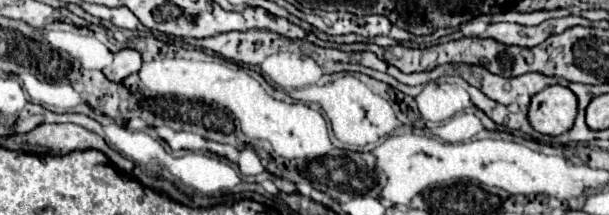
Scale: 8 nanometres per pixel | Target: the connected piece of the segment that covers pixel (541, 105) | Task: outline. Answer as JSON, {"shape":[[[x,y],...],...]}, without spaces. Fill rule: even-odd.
{"shape":[[[548,86],[538,92],[528,110],[528,120],[534,130],[548,136],[560,136],[574,124],[578,100],[566,86]]]}

